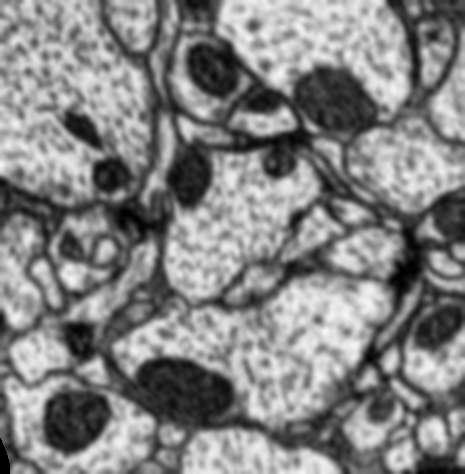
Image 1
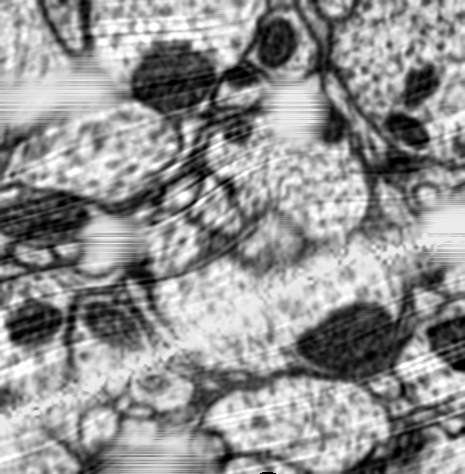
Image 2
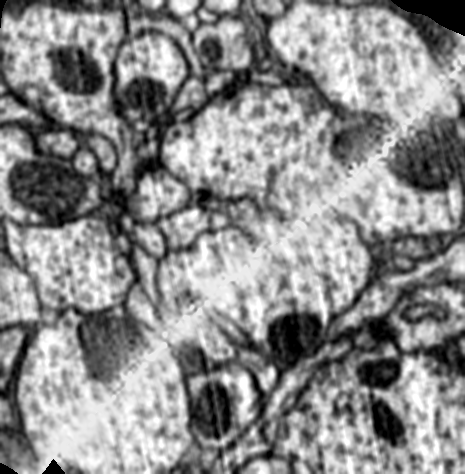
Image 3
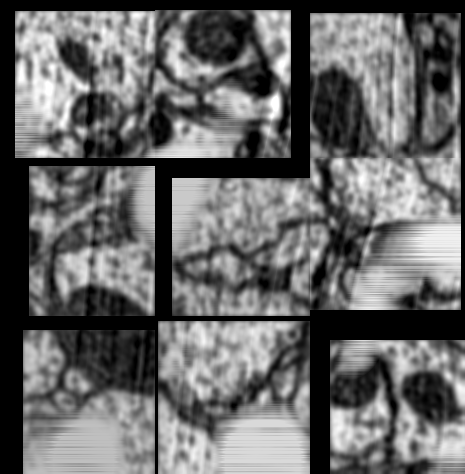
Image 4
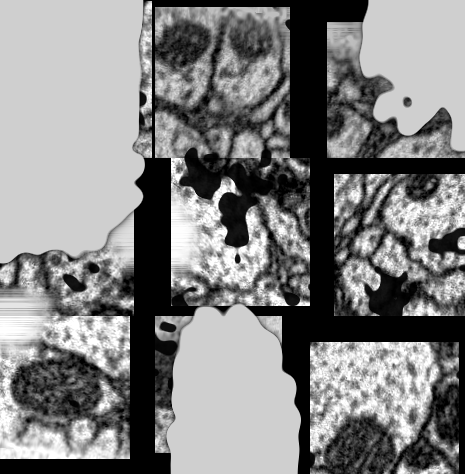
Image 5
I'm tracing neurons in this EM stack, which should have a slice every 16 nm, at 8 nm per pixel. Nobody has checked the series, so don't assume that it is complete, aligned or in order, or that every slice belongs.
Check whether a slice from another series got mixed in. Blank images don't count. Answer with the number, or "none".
none

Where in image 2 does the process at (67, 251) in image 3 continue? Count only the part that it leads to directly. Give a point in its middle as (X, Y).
(106, 148)

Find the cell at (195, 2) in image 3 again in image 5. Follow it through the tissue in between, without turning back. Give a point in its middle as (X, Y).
(247, 153)

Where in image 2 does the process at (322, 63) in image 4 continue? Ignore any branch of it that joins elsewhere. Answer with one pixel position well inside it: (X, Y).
(174, 10)

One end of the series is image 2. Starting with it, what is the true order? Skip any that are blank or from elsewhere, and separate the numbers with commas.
2, 1, 5, 4, 3

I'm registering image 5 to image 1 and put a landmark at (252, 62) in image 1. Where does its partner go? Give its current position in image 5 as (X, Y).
(422, 411)

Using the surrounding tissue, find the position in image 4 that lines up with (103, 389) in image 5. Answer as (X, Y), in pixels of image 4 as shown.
(370, 238)

